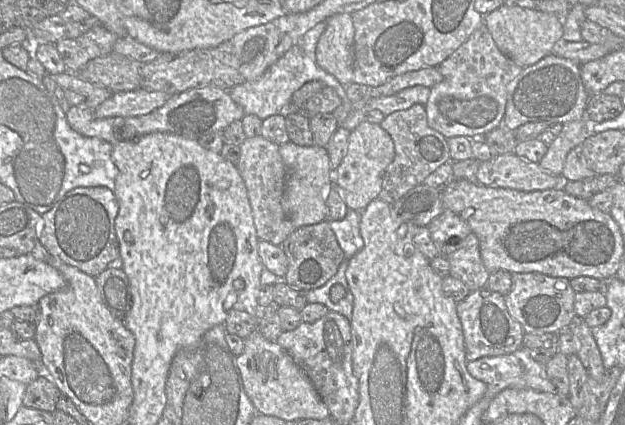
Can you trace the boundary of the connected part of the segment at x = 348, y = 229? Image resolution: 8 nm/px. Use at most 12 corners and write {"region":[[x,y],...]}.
{"region":[[361,212],[328,220],[346,260],[363,248]]}

